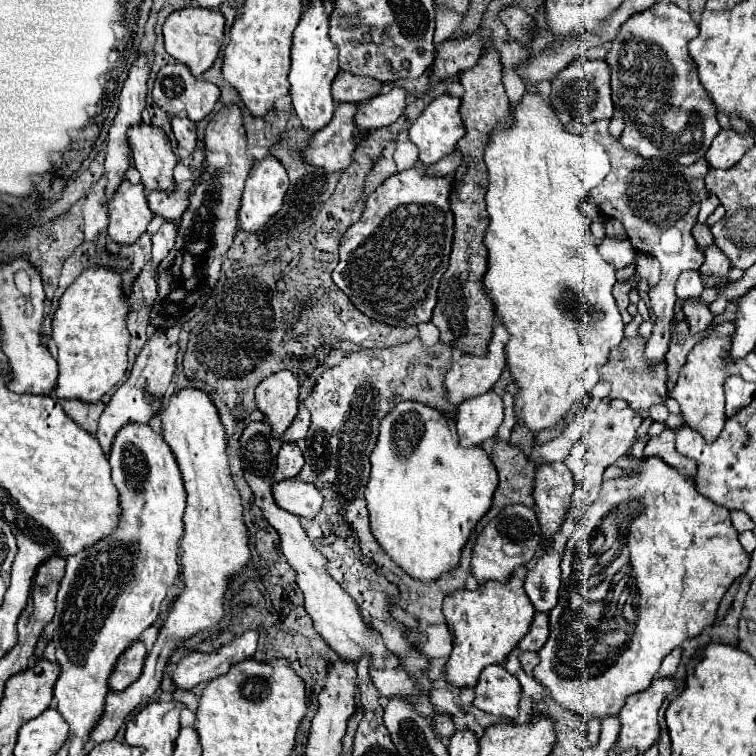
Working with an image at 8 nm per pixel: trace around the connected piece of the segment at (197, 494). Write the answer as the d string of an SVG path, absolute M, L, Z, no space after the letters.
M181 389L169 399L161 401L157 417L163 425L163 437L177 457L187 491L187 509L183 517L185 537L181 541L183 589L173 601L169 617L165 619L153 649L147 653L141 677L125 691L111 691L111 695L107 695L107 711L103 711L103 719L99 721L99 727L95 727L95 735L91 735L91 743L113 739L125 717L135 707L151 699L151 695L161 685L169 657L183 641L221 623L225 617L223 605L227 583L251 561L249 531L243 521L243 505L229 471L229 457L225 453L225 429L221 425L213 399L203 389Z

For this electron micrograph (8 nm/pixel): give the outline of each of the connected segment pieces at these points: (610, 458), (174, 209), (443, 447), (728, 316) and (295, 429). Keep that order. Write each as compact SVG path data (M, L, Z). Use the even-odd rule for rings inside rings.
M623 409L623 411L615 411L611 415L611 427L605 425L595 425L591 427L571 449L571 455L565 459L565 465L569 467L569 471L573 473L573 481L575 481L575 493L573 493L573 507L571 507L571 517L575 519L575 515L583 515L583 511L591 505L591 495L599 495L601 491L601 483L603 483L603 471L615 463L621 455L625 455L631 447L631 439L635 437L637 427L641 425L641 417L631 411L631 409Z
M193 181L187 183L177 183L173 193L165 193L165 191L151 191L147 195L149 201L149 209L153 215L161 215L165 221L177 221L179 215L185 211L187 207L187 195L191 189Z
M493 389L459 405L457 429L447 415L417 401L397 403L395 409L381 421L379 439L371 455L371 477L365 487L371 533L387 551L387 555L395 559L395 563L399 563L399 567L403 567L411 577L435 581L455 567L455 563L459 563L461 547L467 543L477 521L489 511L499 481L491 457L479 445L487 439L493 439L501 423L503 401Z
M729 301L727 309L725 309L721 315L717 315L717 317L713 319L713 323L711 323L711 325L721 325L721 323L725 323L725 321L733 321L733 319L737 317L737 313L735 313L735 311L737 311L737 303L735 303L735 301L733 301L733 303Z
M301 407L299 415L295 417L295 421L291 425L291 441L299 441L301 437L305 437L307 429L309 429L309 409Z

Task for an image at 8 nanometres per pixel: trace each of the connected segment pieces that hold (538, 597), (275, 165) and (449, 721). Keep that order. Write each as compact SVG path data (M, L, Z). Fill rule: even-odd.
M549 547L543 555L535 561L525 577L525 593L529 595L537 613L549 613L557 605L557 591L559 591L559 551Z
M269 155L255 161L251 179L247 179L241 195L241 207L237 211L239 227L249 233L259 233L281 209L287 187L289 177L279 159Z
M441 713L441 715L435 715L433 717L433 725L437 729L437 733L441 737L451 737L455 733L455 725L453 725L453 717L449 713Z

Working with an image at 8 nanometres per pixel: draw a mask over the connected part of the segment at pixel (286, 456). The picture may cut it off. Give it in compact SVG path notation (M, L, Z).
M285 443L279 451L277 457L277 469L273 479L275 481L283 481L283 479L293 479L297 477L297 473L303 467L303 455L299 451L299 447L295 443Z

